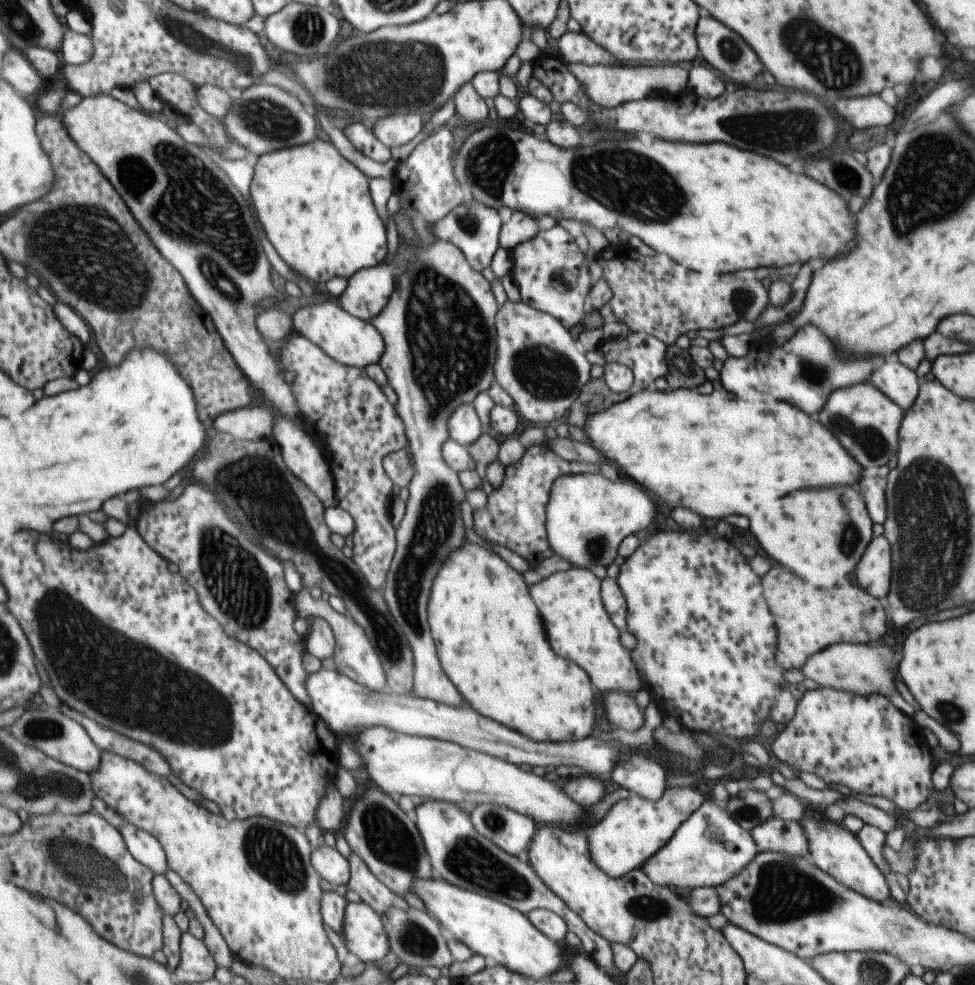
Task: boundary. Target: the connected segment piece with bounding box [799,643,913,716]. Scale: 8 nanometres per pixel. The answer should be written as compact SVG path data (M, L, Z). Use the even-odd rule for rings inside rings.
M833 644L825 652L819 650L813 656L809 656L805 660L805 664L799 668L799 672L803 678L812 680L821 687L843 690L850 694L859 694L859 696L879 692L881 696L891 700L891 704L895 704L895 708L899 708L901 712L907 712L907 716L911 716L911 712L913 712L913 708L895 690L897 661L893 660L893 650L889 650L885 644Z

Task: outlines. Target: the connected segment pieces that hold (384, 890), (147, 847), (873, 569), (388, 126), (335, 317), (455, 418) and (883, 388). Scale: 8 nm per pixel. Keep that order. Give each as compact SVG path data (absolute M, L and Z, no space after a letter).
M352 853L348 857L349 868L353 872L352 878L347 882L347 889L357 893L362 901L369 904L379 915L382 912L387 912L387 908L401 908L407 910L409 904L405 900L393 894L387 886L382 885L369 868L363 862L363 858L359 858L357 854Z
M126 820L118 830L121 830L123 838L127 842L127 849L130 850L135 860L145 864L147 868L151 868L156 876L165 875L170 866L167 852L155 836L151 836L149 832L141 830L141 828L136 828Z
M883 535L871 539L869 546L862 552L859 559L859 568L855 567L853 582L861 588L867 588L866 592L871 593L875 598L886 596L889 590L893 564L890 554L893 552L890 543Z
M397 112L391 116L379 118L374 123L373 131L383 144L387 144L389 148L396 148L417 138L423 132L421 129L425 124L425 119L419 113L401 114Z
M315 301L311 305L299 308L293 315L295 332L309 338L334 360L346 366L366 368L369 364L380 364L381 356L385 354L386 344L381 332L367 320L361 320L347 312L342 305L333 302Z
M461 404L457 408L457 412L451 414L449 418L449 432L451 439L457 440L463 446L471 446L477 443L477 440L483 435L483 426L481 426L481 418L475 410L473 404Z
M891 356L891 360L883 360L877 366L875 372L871 372L871 382L879 392L903 408L903 412L910 408L920 390L917 376L906 365L897 362L897 356Z

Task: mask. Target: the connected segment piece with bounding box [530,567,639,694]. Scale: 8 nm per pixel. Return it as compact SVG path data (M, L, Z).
M572 567L565 572L554 572L547 578L543 578L537 584L531 585L531 600L537 608L537 614L541 618L545 638L549 646L555 646L555 652L559 656L567 656L567 660L579 664L579 668L585 668L587 677L599 688L599 692L618 691L635 694L639 690L639 678L633 668L633 662L629 660L629 654L623 654L623 646L619 644L617 628L611 624L604 612L603 604L599 600L599 580L587 569Z

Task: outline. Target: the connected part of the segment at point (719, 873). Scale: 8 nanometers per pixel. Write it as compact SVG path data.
M710 799L678 828L665 847L641 864L639 870L645 872L653 884L669 886L681 893L699 887L715 888L751 864L757 856L755 846L747 831L731 820L720 803Z

